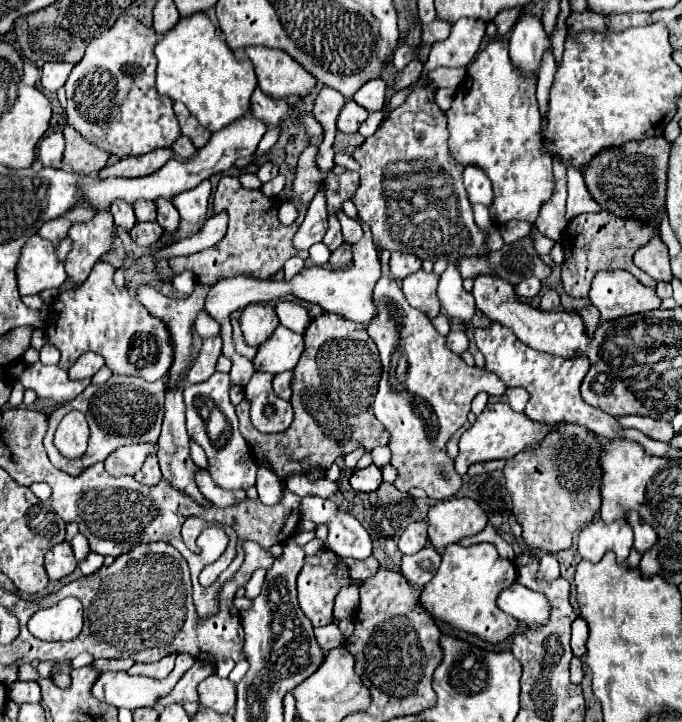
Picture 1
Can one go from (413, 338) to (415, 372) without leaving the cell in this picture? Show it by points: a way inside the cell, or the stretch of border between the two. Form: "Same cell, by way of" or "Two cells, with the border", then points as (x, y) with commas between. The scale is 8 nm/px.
Same cell, by way of (414, 355)

